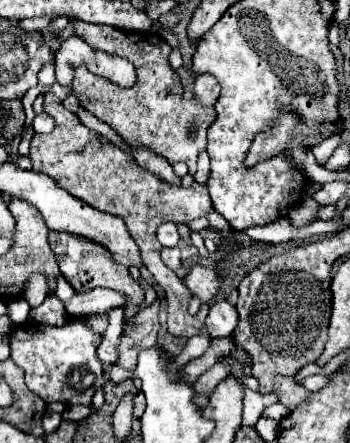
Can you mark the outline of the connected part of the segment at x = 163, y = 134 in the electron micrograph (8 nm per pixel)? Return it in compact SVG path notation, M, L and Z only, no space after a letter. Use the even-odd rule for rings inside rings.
M71 19L73 23L73 29L75 29L75 35L81 37L83 41L87 41L93 49L97 51L107 51L109 55L119 55L119 57L125 57L129 59L135 69L137 69L137 83L135 87L131 89L121 89L93 73L87 71L85 65L79 65L75 75L73 75L73 91L79 99L79 105L83 105L83 109L87 109L89 113L93 113L97 119L101 119L103 123L109 123L131 147L147 147L151 149L153 153L165 157L169 163L177 163L177 161L183 161L187 163L189 167L189 173L195 175L195 167L197 167L197 157L201 151L205 151L207 147L207 127L213 123L215 119L215 107L201 107L201 103L197 103L197 99L183 99L181 95L181 81L177 77L177 73L169 67L169 53L171 53L171 47L167 45L167 41L157 35L157 33L143 33L143 31L117 31L115 27L105 27L105 25L99 25L99 23L85 23L81 19ZM189 123L197 123L197 139L189 139L187 137L187 125Z

